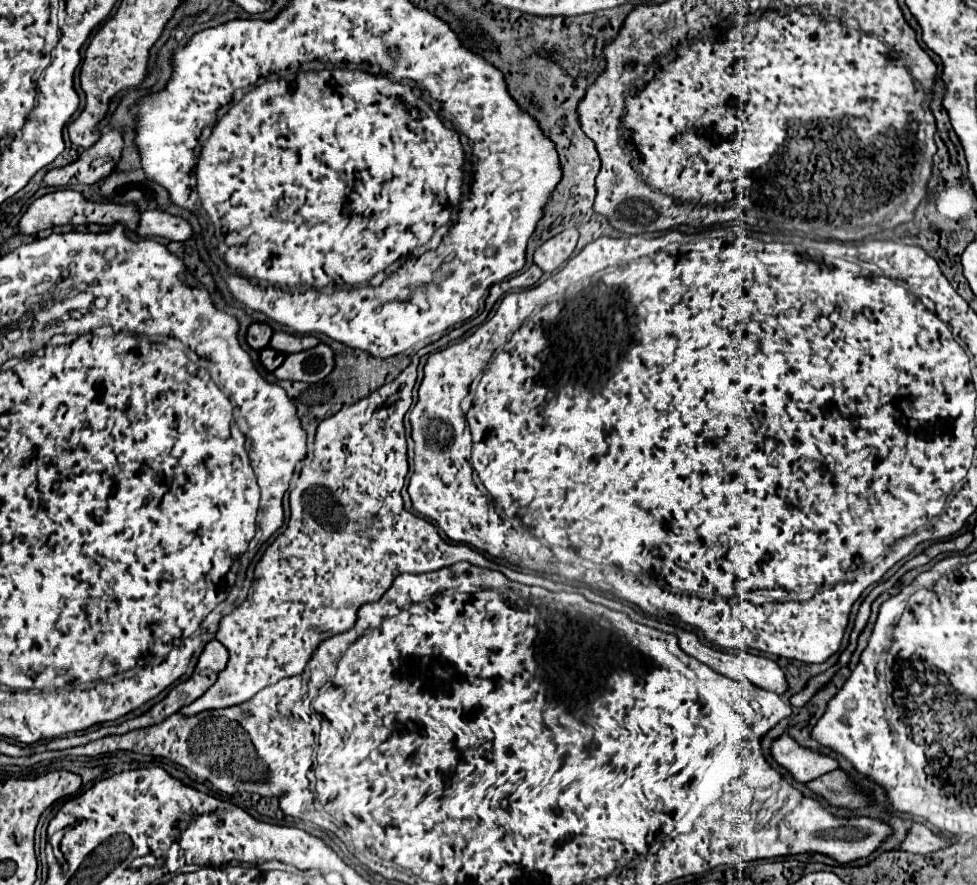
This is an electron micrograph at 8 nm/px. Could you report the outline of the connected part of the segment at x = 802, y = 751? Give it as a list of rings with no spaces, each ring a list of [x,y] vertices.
[[[781,734],[771,744],[771,756],[797,780],[809,782],[837,768],[837,762],[829,756],[821,756],[809,748],[799,746],[789,734]]]

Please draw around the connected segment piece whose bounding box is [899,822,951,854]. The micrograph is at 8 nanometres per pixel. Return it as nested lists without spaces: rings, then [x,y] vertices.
[[[911,822],[909,830],[907,830],[907,836],[903,838],[901,842],[901,850],[905,852],[917,852],[917,854],[927,854],[927,852],[935,852],[937,848],[945,848],[949,846],[951,842],[939,834],[935,834],[933,830],[929,830],[927,826],[923,824],[917,824],[917,822]]]

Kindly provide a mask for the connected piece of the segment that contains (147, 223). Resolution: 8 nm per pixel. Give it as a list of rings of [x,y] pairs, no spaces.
[[[151,210],[143,212],[139,226],[137,226],[137,236],[141,238],[167,238],[167,240],[187,240],[191,236],[191,224],[183,218],[171,216],[167,212]]]

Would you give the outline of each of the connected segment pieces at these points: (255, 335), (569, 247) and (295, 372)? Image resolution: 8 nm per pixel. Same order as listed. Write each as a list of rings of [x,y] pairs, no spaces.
[[[253,322],[253,324],[247,328],[247,344],[249,344],[253,350],[263,350],[263,348],[269,344],[271,334],[273,334],[273,330],[271,330],[267,324]]]
[[[575,228],[563,230],[561,234],[549,238],[547,242],[543,242],[537,250],[535,250],[535,264],[543,270],[543,272],[553,272],[557,270],[565,260],[569,260],[569,256],[575,250],[579,232]]]
[[[319,344],[311,350],[289,354],[285,362],[273,372],[277,380],[319,382],[333,370],[333,350],[327,344]]]

